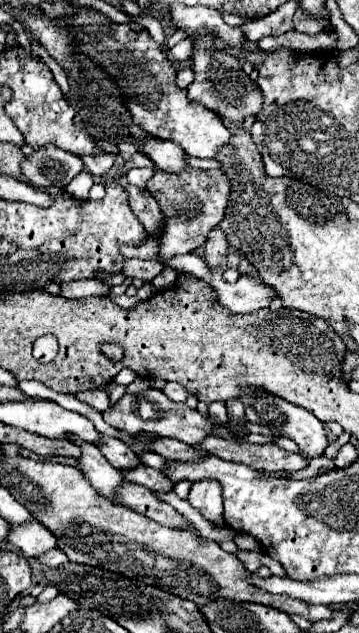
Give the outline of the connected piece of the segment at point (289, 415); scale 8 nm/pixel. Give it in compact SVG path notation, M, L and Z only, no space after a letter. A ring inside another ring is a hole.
M244 389L242 393L242 403L246 407L246 417L248 421L252 423L258 423L258 425L264 425L264 427L270 427L270 429L278 429L284 433L284 437L290 437L292 441L298 443L298 447L304 451L304 455L308 459L314 459L314 457L320 457L322 451L326 449L326 445L330 443L328 437L326 437L326 431L324 431L324 425L308 411L304 411L302 407L296 407L264 389Z

